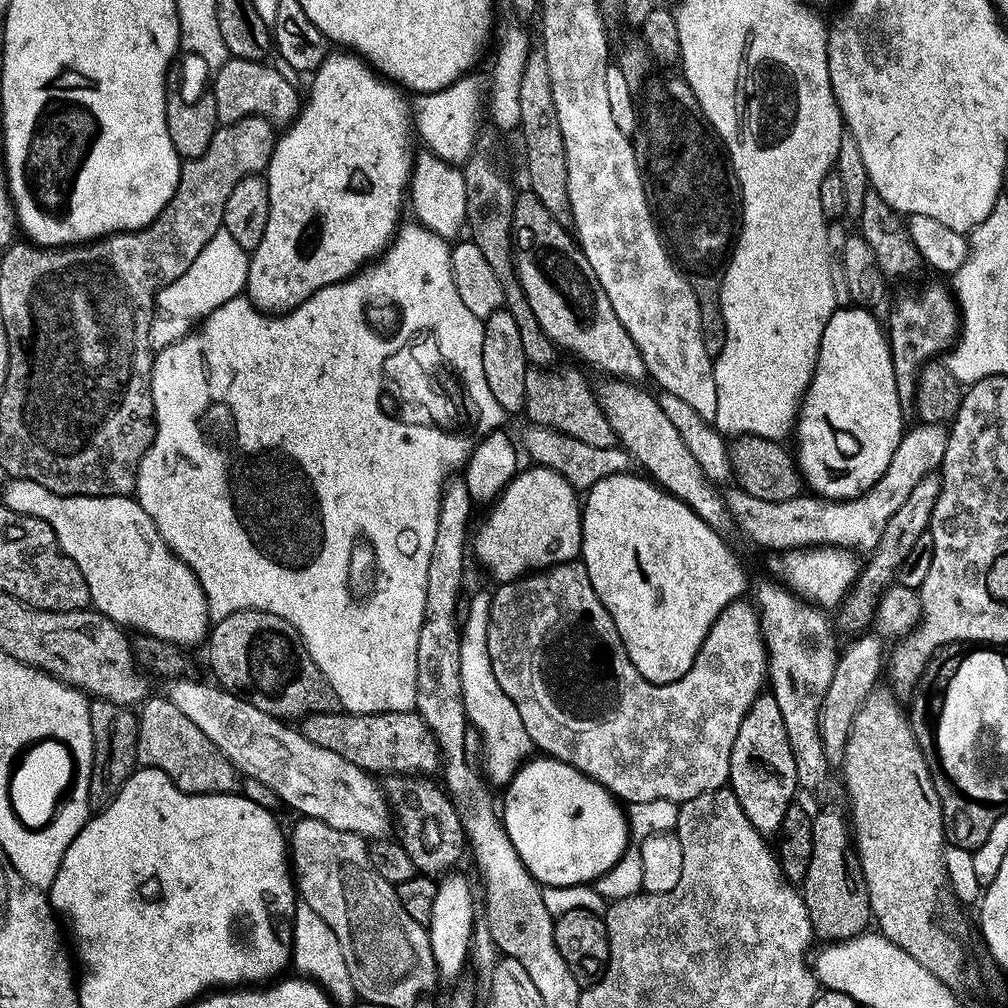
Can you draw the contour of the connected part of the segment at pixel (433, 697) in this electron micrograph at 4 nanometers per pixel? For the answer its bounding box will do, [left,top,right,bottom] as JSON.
[415,478,474,732]

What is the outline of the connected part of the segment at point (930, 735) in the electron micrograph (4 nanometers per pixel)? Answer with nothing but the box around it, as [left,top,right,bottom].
[911,669,999,851]

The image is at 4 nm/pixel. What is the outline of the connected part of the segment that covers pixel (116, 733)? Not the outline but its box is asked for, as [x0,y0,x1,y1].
[88,698,140,810]

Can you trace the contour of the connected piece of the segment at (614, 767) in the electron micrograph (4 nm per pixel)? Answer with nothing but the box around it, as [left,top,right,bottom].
[488,562,769,804]

